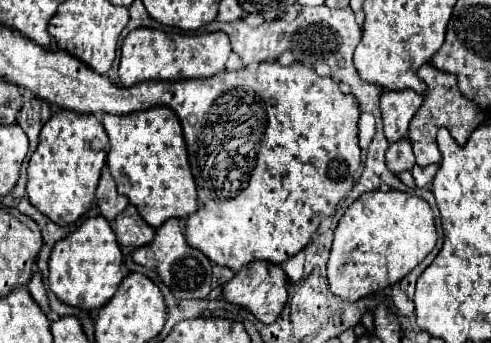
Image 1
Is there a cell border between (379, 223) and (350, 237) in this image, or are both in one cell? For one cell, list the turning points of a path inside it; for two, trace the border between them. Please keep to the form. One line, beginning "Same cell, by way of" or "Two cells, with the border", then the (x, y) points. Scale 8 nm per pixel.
Same cell, by way of (362, 232)

